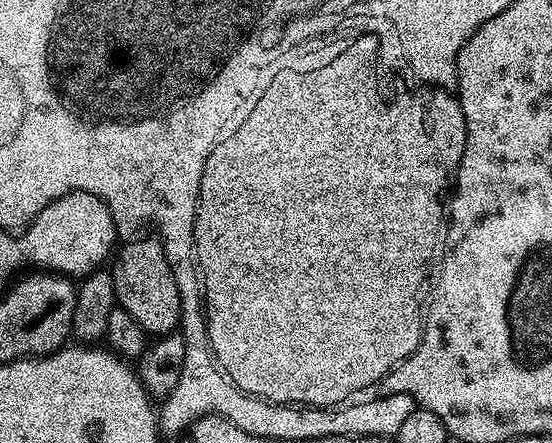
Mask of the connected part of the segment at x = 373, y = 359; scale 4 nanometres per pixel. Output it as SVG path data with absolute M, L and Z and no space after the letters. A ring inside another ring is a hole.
M324 27L320 32L307 33L302 37L302 40L288 43L287 49L279 49L279 54L276 57L271 57L271 62L268 65L263 65L260 84L250 93L252 106L249 111L249 119L245 119L245 123L241 123L241 127L237 127L237 131L233 131L233 135L223 138L213 147L209 159L205 159L205 171L201 171L199 206L195 212L195 260L201 278L211 352L215 354L215 359L219 362L223 372L230 377L231 382L241 392L250 393L253 397L261 397L265 401L273 401L276 405L294 403L334 407L362 394L359 392L369 388L370 385L378 386L382 382L383 376L411 356L413 339L409 335L409 281L411 281L411 273L413 273L413 245L425 245L425 231L429 231L431 227L435 229L436 226L439 226L439 189L443 189L443 181L447 181L447 173L452 173L451 165L459 167L467 142L467 124L465 123L465 115L459 106L458 96L454 92L448 91L443 97L443 153L403 153L403 145L399 145L399 149L391 149L391 125L387 125L387 121L383 121L383 105L379 105L379 97L375 97L375 41L371 41L371 37L368 37L364 38L363 41L356 42L355 46L331 45L331 49L327 49L327 37L335 37L337 31L347 31L347 29Z

